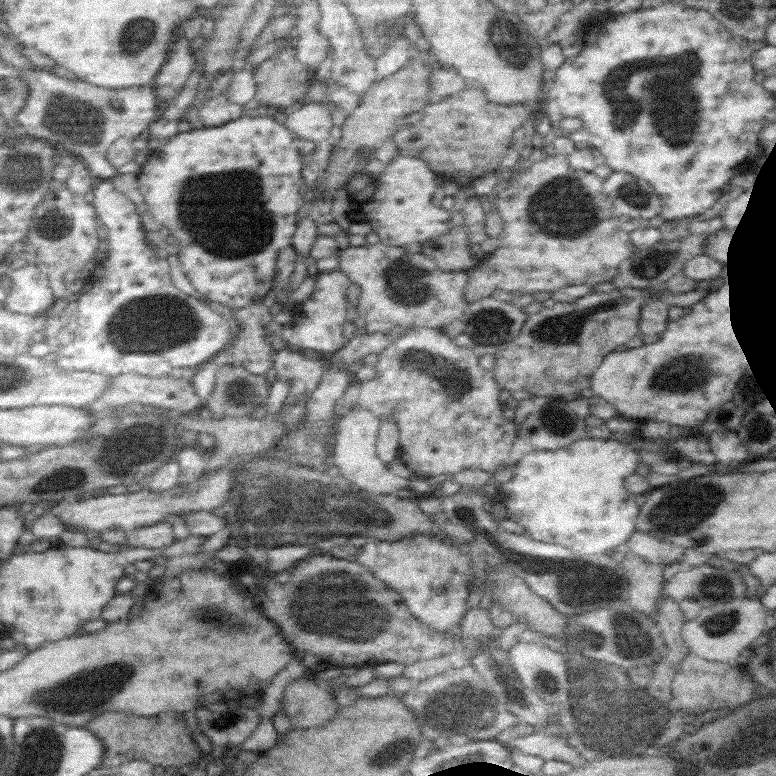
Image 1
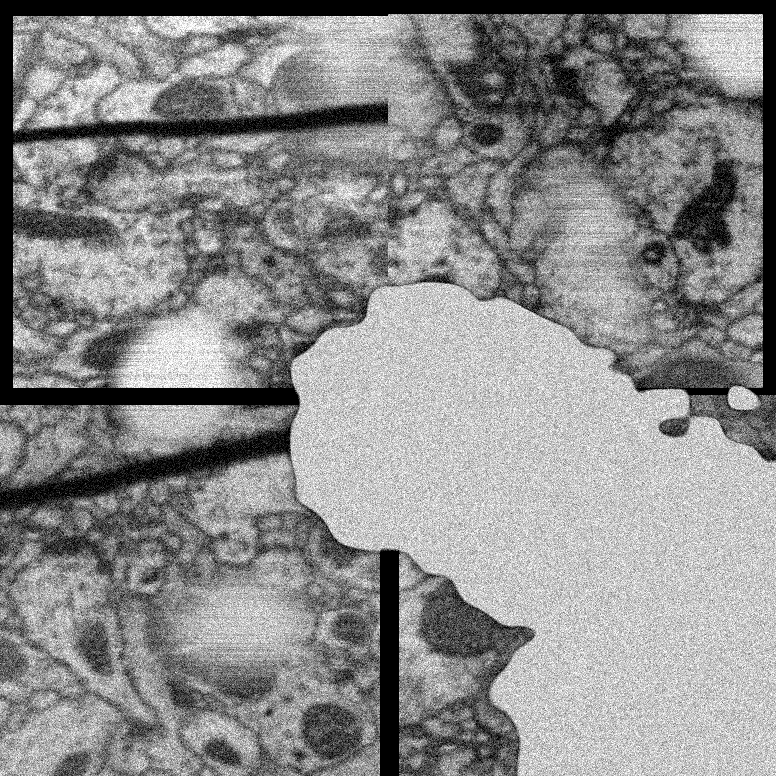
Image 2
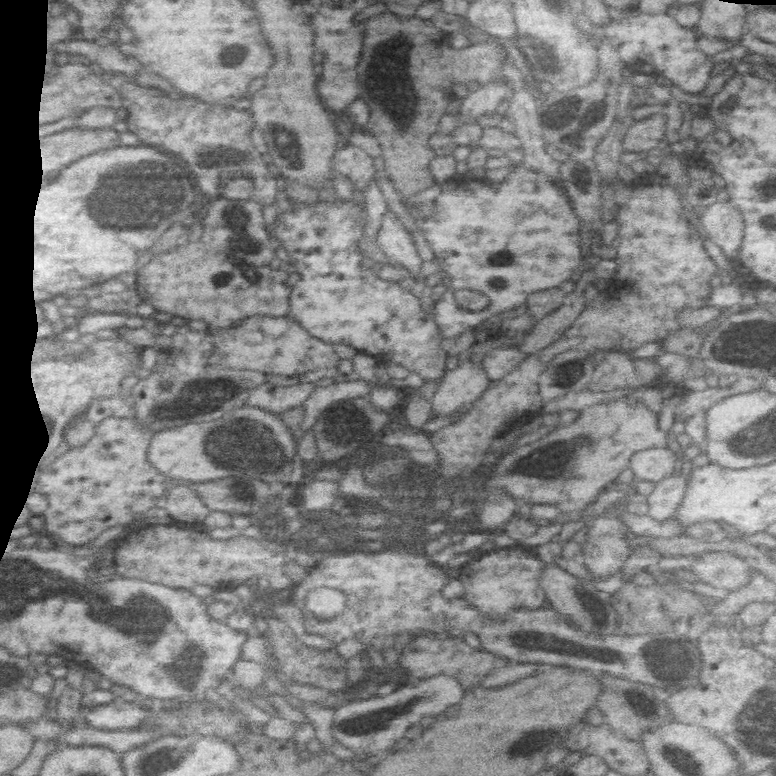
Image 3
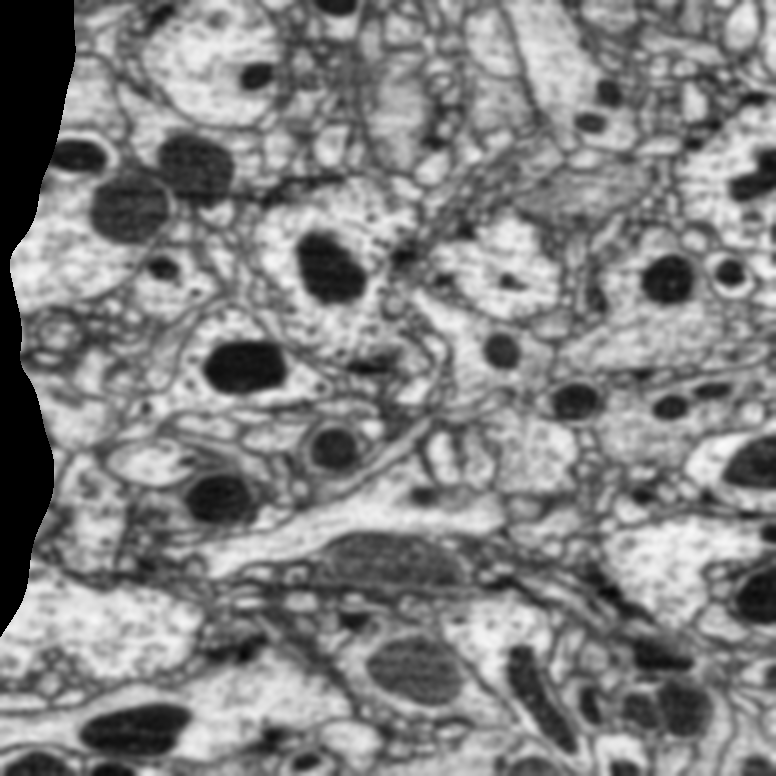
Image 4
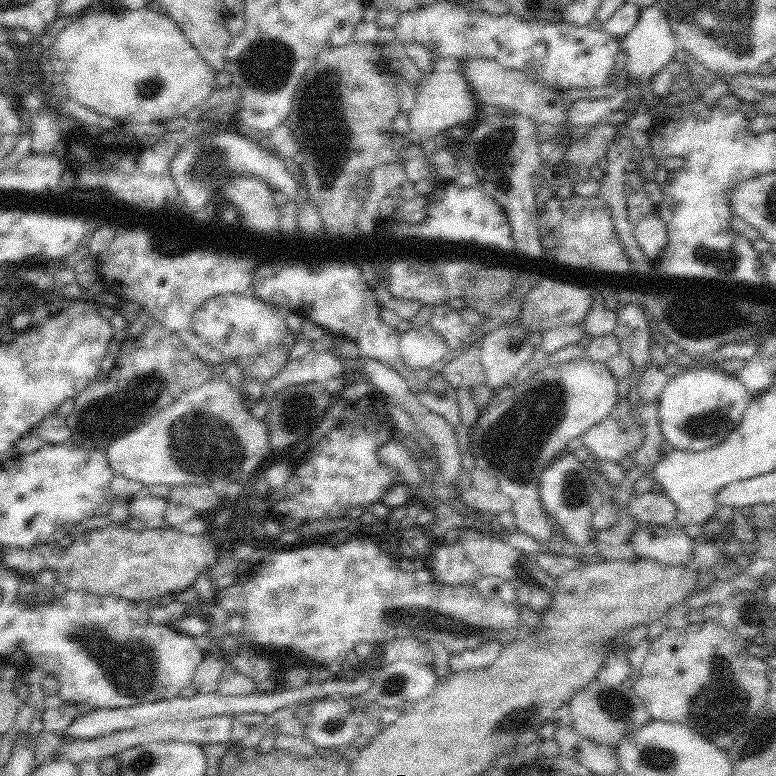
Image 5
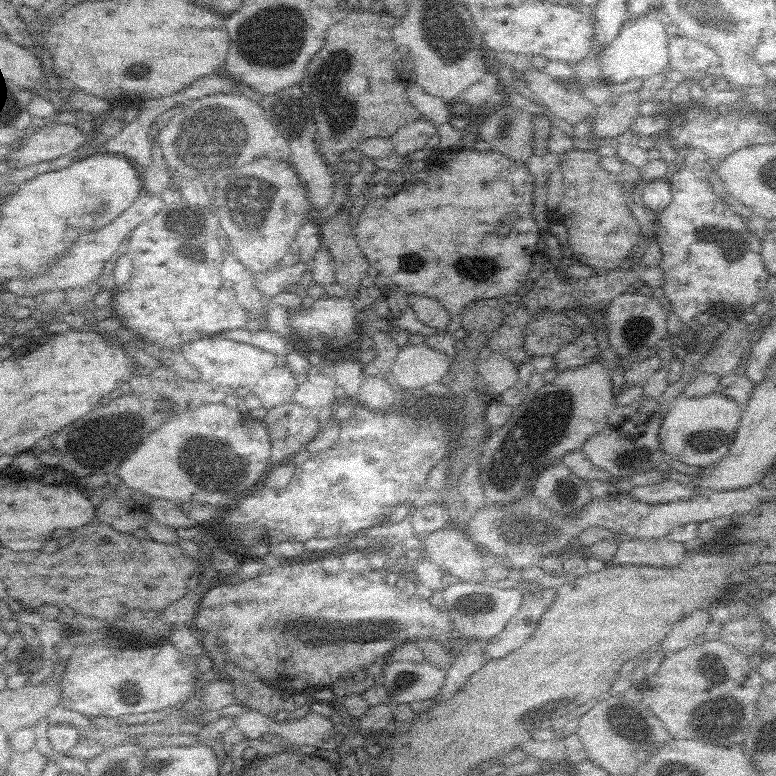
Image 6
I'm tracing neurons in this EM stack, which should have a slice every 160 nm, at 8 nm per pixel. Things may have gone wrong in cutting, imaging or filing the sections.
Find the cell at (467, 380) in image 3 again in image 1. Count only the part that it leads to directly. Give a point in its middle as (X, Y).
(355, 437)

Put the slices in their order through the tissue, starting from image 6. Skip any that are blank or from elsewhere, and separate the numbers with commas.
6, 5, 3, 2, 4, 1

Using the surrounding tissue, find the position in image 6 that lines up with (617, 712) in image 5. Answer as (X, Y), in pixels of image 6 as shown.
(615, 721)

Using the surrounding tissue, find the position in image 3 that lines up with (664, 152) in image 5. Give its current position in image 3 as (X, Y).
(732, 135)

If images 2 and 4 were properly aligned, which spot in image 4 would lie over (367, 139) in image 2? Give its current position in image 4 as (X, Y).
(396, 558)

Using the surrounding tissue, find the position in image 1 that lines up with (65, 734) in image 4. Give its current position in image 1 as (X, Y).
(0, 702)

